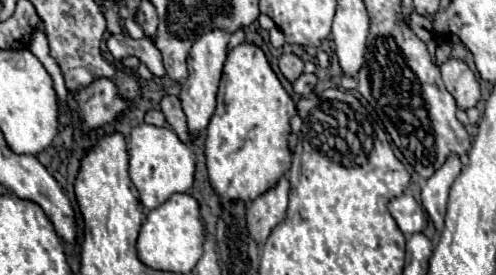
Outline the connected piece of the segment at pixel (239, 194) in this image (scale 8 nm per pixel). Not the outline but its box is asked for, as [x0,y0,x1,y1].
[205,42,297,200]

